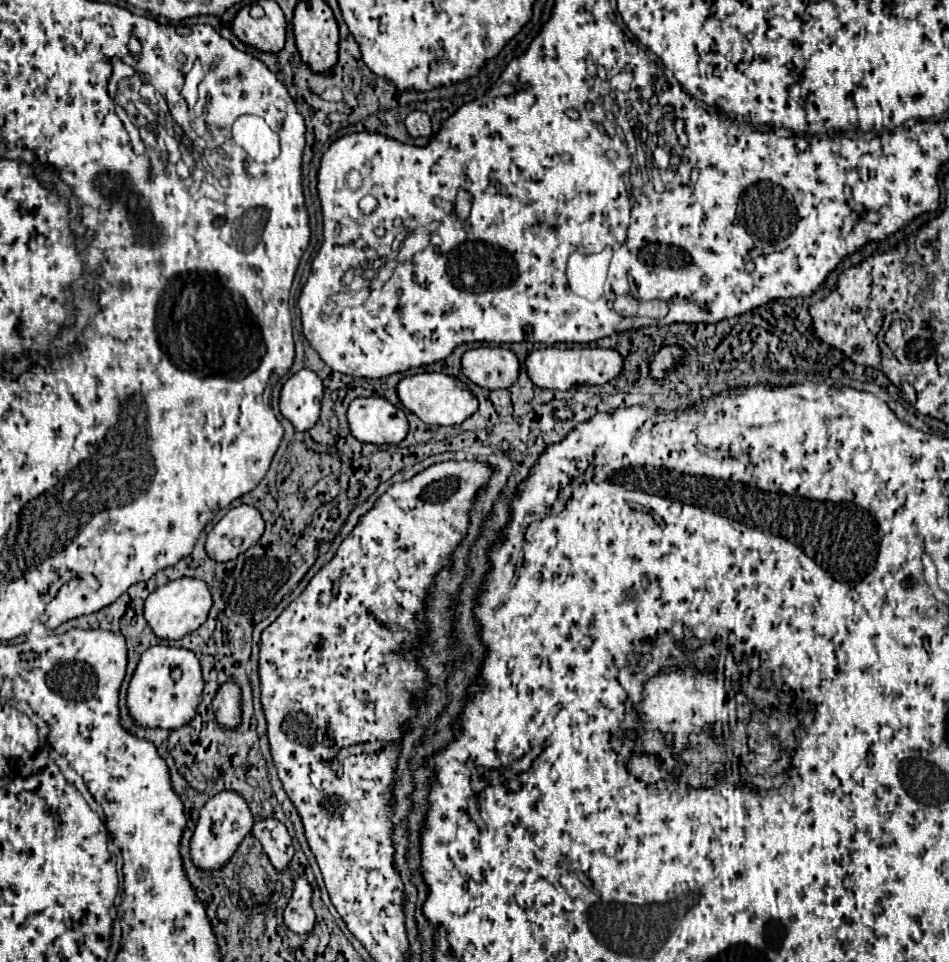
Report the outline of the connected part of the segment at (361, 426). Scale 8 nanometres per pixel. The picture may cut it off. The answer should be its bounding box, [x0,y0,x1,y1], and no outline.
[347,396,409,444]

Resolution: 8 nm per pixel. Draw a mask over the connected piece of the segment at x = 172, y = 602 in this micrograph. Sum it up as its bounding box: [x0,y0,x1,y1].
[143,578,213,640]

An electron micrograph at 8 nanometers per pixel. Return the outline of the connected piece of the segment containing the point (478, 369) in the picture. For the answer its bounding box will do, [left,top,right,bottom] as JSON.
[461,346,519,390]

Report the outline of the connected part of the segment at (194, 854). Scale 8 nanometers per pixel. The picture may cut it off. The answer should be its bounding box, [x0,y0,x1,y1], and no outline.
[191,792,253,872]

